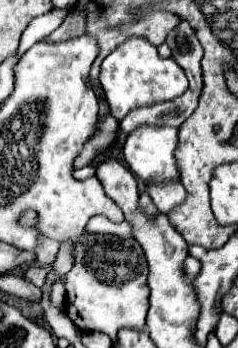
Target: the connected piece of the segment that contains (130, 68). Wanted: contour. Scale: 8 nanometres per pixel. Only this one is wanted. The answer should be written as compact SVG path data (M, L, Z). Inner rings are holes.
M138 37L128 39L124 45L120 45L102 61L98 79L104 91L106 103L118 121L122 121L136 107L150 107L156 103L172 101L180 97L189 86L183 69L172 57L160 57L154 45Z

